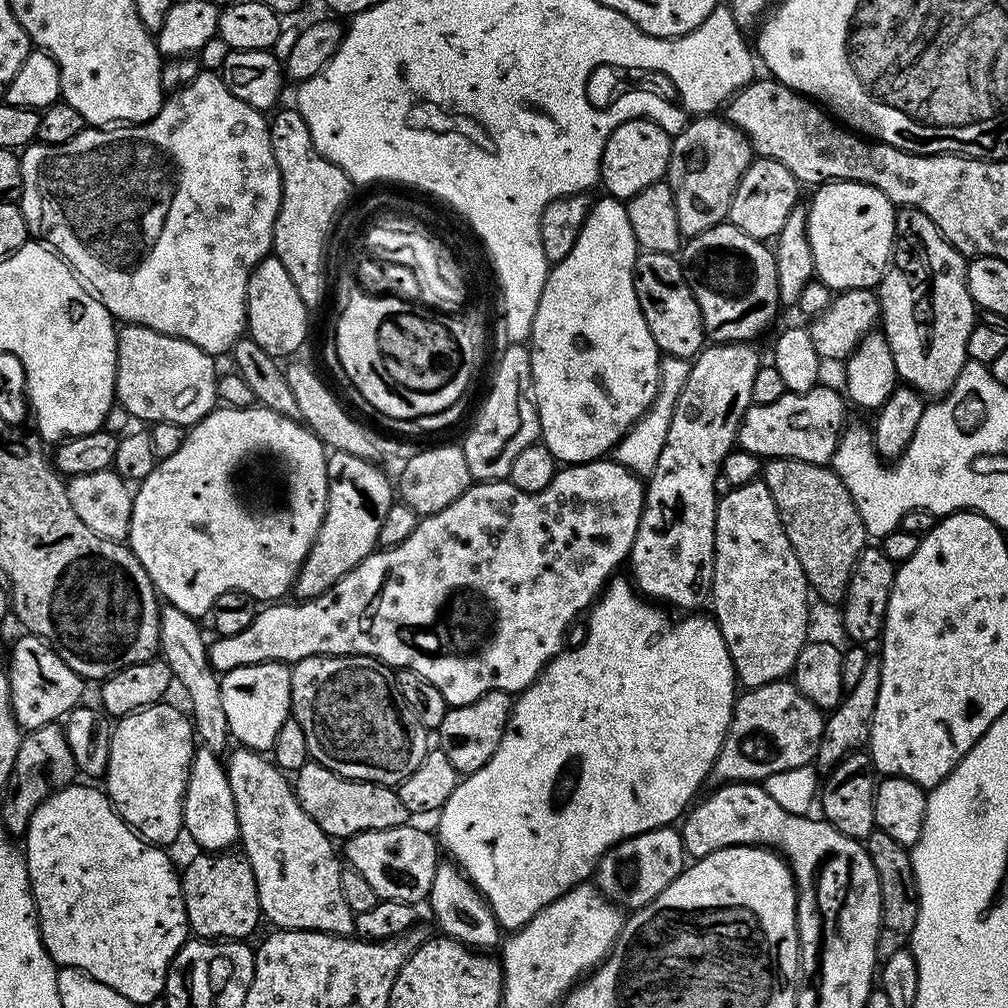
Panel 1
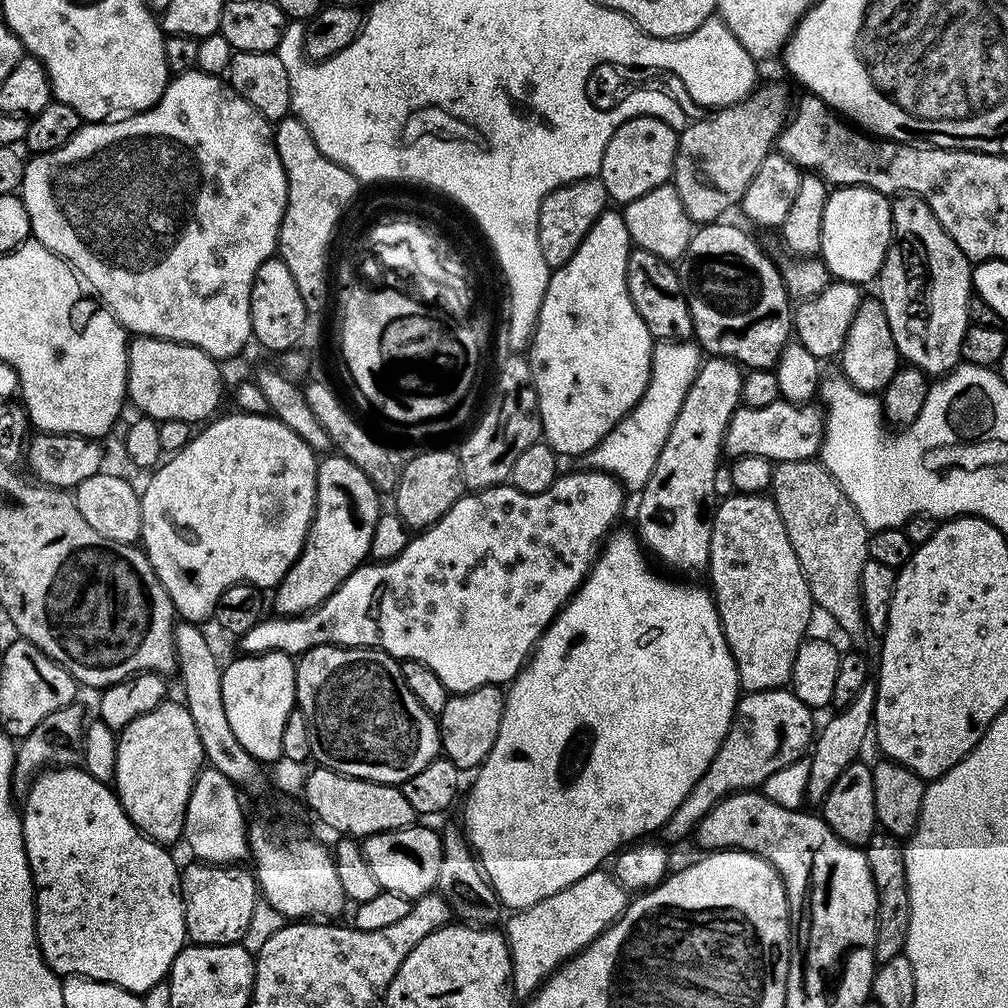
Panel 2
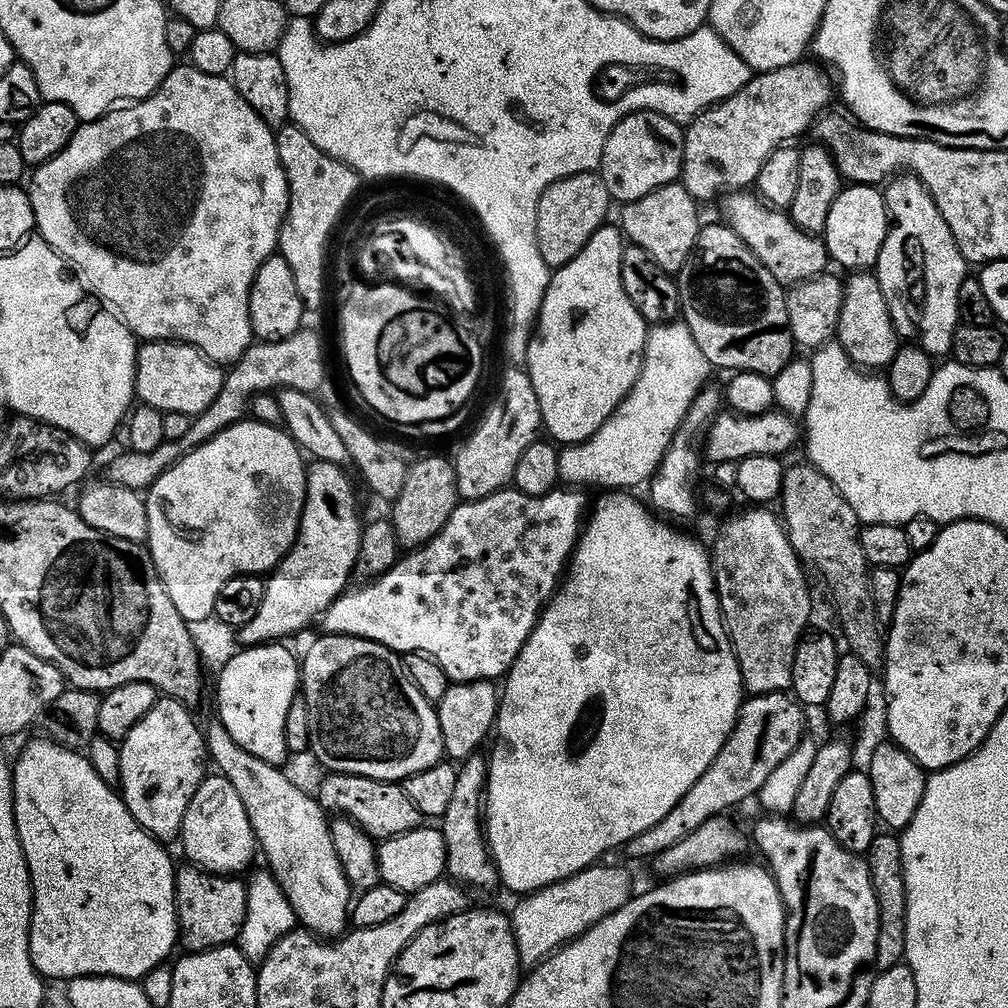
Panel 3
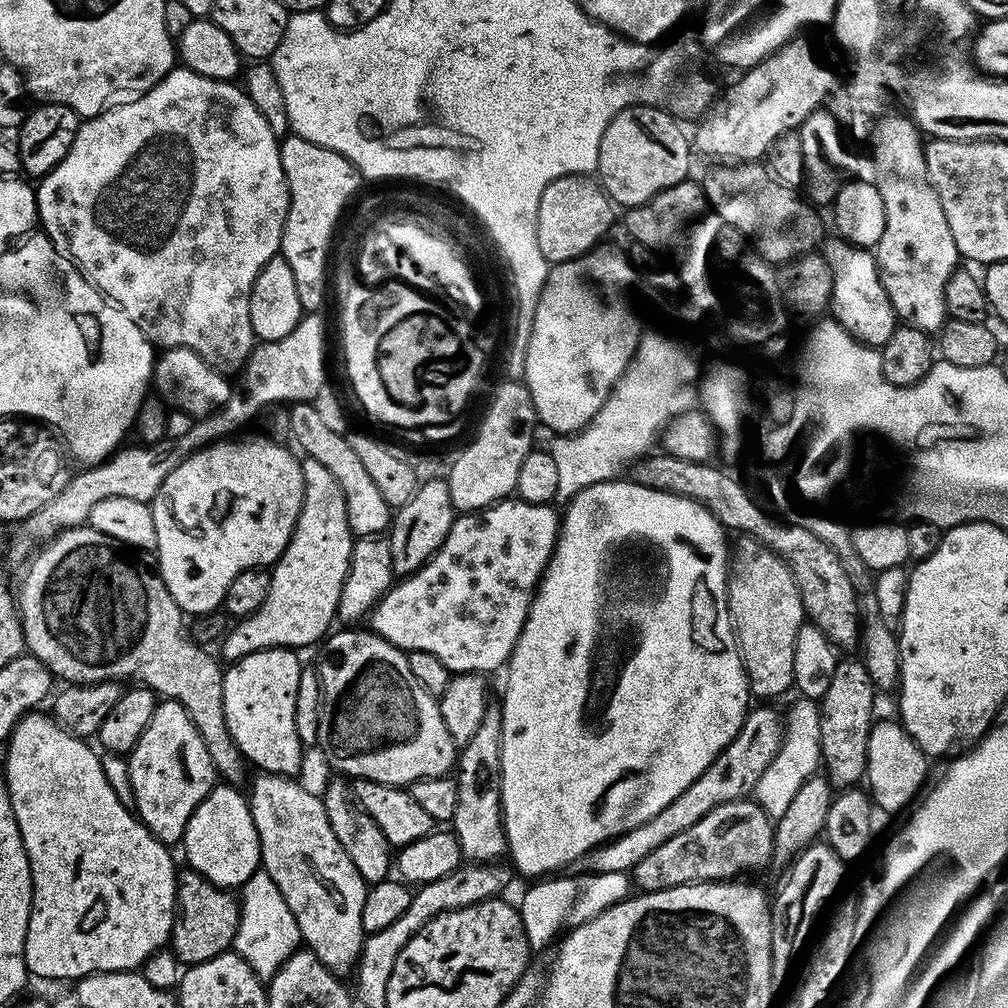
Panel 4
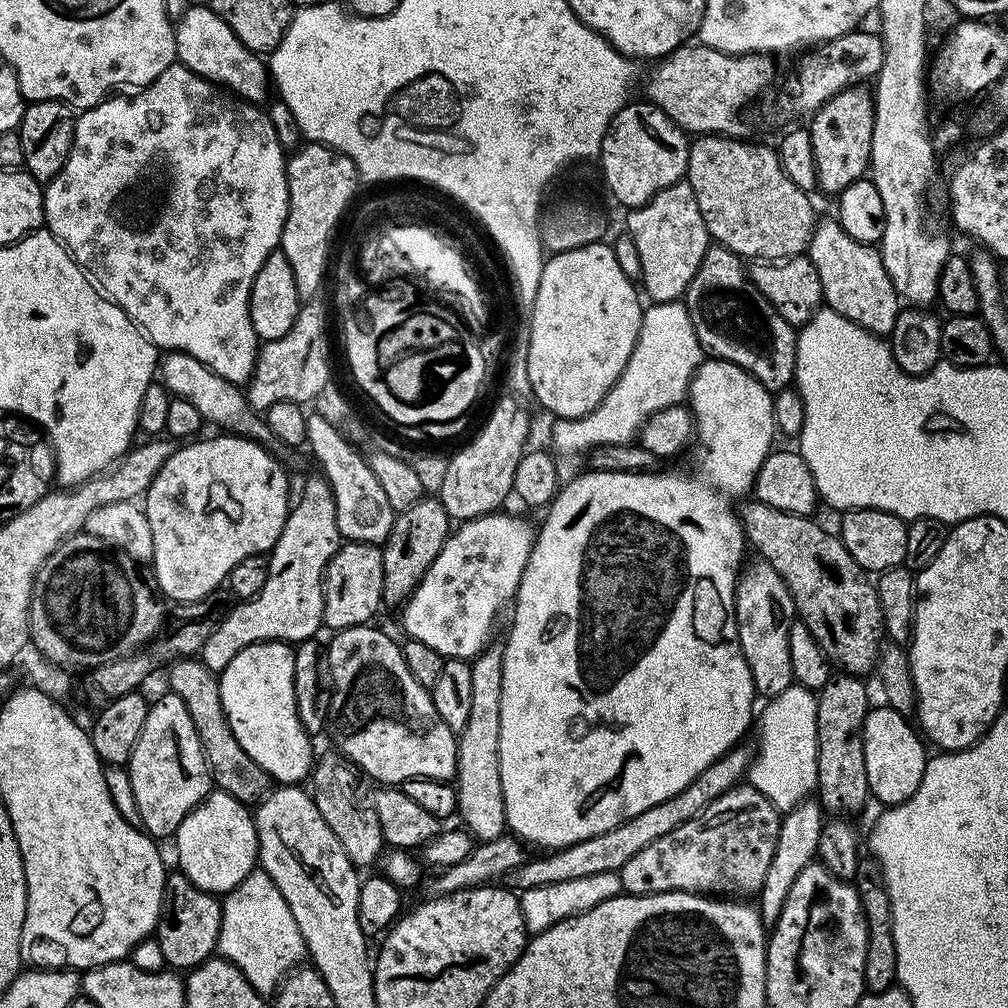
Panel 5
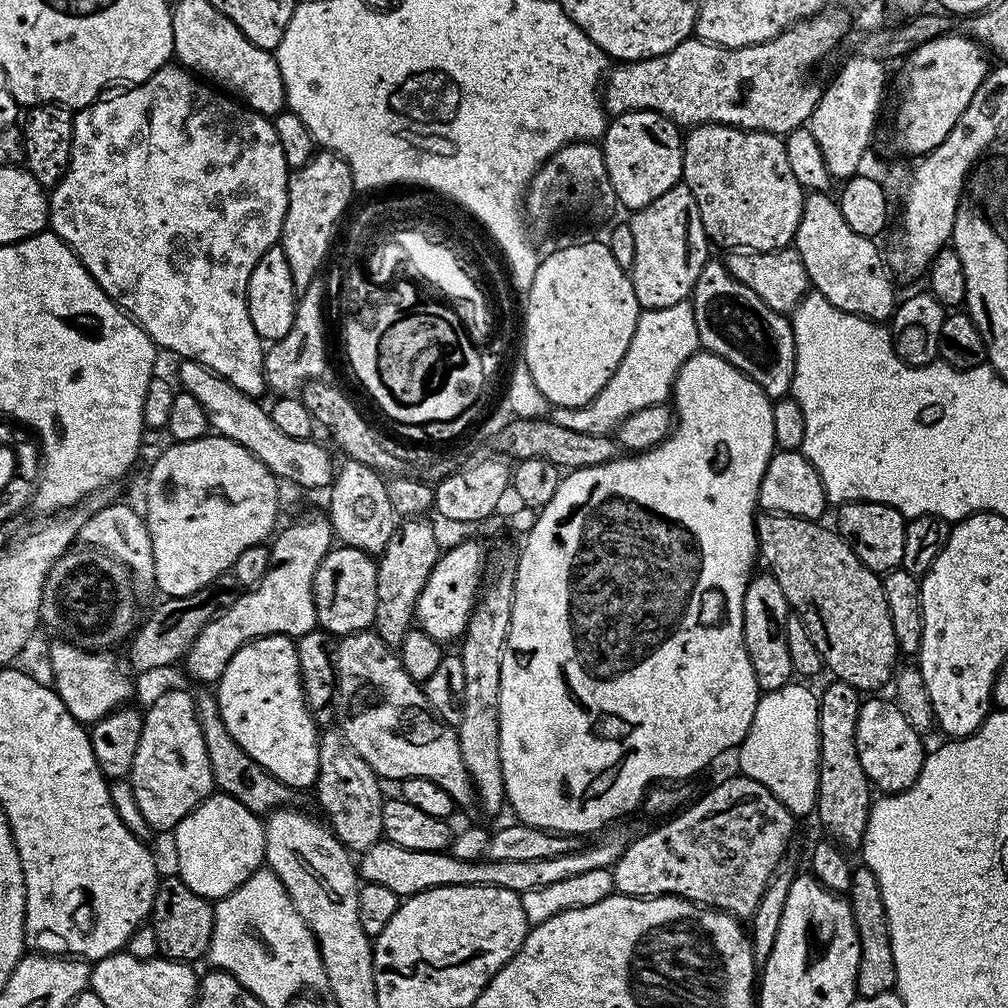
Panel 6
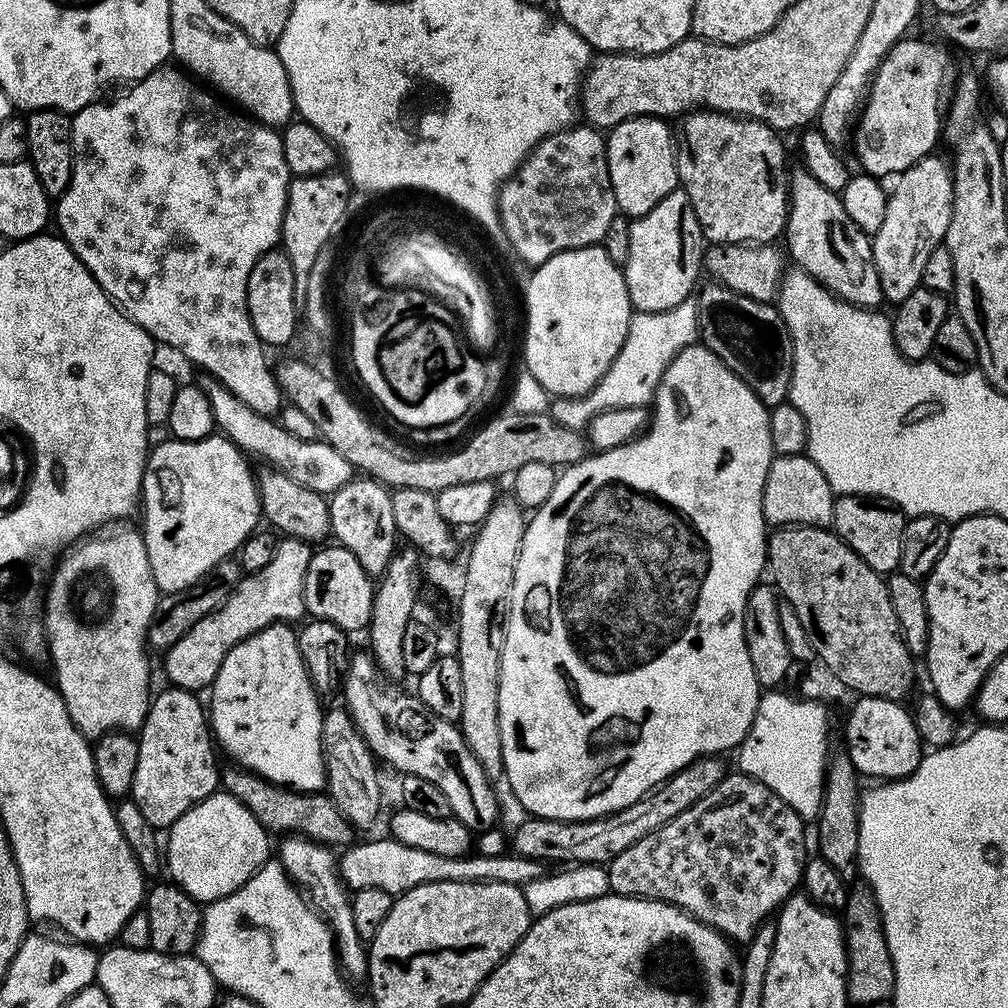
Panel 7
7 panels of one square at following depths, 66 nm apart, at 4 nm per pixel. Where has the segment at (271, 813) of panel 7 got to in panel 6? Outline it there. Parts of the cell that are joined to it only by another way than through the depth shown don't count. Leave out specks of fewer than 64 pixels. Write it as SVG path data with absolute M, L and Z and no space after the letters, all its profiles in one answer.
M200 690L195 693L196 717L198 726L202 730L202 742L206 742L206 754L210 758L210 770L212 771L212 783L223 795L234 798L246 806L258 817L264 818L269 814L281 809L300 806L304 800L303 791L284 784L274 774L267 772L238 742L234 742L234 734L226 730L226 722L222 722L220 704L216 701L215 695L208 690Z

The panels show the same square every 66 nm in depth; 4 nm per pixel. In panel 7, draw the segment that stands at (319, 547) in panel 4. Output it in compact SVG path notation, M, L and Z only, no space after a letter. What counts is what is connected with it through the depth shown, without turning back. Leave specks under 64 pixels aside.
M284 538L277 543L273 557L266 566L257 572L241 575L226 602L222 602L218 610L206 614L206 618L198 618L198 622L194 622L194 626L190 626L190 630L186 630L186 634L182 634L182 638L178 638L178 642L163 653L167 683L185 688L187 692L199 693L200 688L211 689L226 654L230 654L234 646L271 624L303 621L306 616L303 583L313 551L313 545L305 540Z

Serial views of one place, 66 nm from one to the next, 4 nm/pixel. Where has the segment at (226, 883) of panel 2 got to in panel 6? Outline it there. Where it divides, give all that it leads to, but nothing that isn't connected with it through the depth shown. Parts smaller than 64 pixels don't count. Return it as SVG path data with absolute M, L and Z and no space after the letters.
M171 875L166 877L165 880L163 877L157 883L154 902L152 903L150 925L157 938L158 953L163 959L176 960L180 964L192 964L193 962L197 962L196 960L203 961L208 954L210 938L214 930L214 914L216 913L216 909L213 901L207 900L205 896L194 894L194 890L190 890L190 886L186 886L186 882L182 882L179 875Z

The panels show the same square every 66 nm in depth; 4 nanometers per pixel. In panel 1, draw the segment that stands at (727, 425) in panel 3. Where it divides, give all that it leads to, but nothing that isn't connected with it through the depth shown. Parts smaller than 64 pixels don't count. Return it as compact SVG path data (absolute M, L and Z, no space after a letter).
M817 386L808 392L785 391L782 398L765 404L753 404L740 423L739 447L761 458L794 459L827 465L846 427L844 404L839 391Z

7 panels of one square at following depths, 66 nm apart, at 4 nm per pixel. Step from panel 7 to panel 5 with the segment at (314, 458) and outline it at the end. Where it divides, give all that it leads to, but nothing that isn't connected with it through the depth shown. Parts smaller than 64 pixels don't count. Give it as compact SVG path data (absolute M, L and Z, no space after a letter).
M168 352L159 361L158 376L173 397L191 402L198 409L198 414L209 425L218 424L219 429L227 430L237 436L246 436L257 444L265 446L273 443L272 431L257 409L248 405L245 389L238 384L231 384L226 378L214 374L198 358L185 352Z

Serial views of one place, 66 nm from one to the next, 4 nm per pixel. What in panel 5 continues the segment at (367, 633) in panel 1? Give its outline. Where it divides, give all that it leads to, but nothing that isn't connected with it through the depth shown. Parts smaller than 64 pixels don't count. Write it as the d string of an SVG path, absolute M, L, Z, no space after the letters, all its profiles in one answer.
M508 510L463 521L457 528L399 615L407 639L426 642L449 660L471 662L489 647L500 608L515 601L537 529L530 521L511 516Z

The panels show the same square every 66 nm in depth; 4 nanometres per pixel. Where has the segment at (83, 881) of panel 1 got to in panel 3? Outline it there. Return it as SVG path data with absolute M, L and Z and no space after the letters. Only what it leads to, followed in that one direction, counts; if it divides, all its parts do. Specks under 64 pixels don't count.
M39 738L32 740L20 752L20 757L14 760L12 770L12 809L16 819L18 838L22 842L24 857L28 863L28 873L32 883L32 921L28 931L28 949L32 965L41 976L49 981L61 980L67 982L75 976L117 976L123 980L139 981L148 971L165 963L172 952L172 947L178 944L178 929L176 927L176 868L168 857L163 843L151 836L146 829L130 814L124 805L124 797L115 787L108 785L99 777L97 770L91 764L87 755L71 748L63 748L53 740Z

